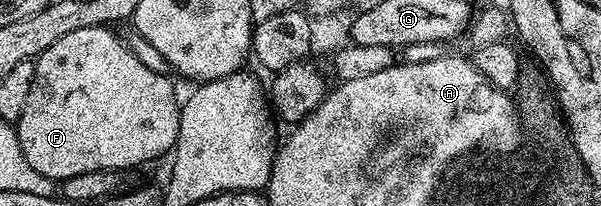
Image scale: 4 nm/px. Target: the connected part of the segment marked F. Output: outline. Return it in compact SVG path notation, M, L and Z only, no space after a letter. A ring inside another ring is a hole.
M97 25L96 27L80 27L80 31L71 31L64 39L56 39L48 51L44 51L34 61L34 82L28 95L28 103L24 103L24 115L16 122L20 147L24 151L24 159L40 171L40 175L52 178L56 183L68 179L72 175L84 175L88 171L123 171L133 165L142 165L145 161L154 161L161 153L169 154L174 149L178 137L178 116L180 97L174 94L171 78L164 74L156 74L151 68L144 67L136 55L126 46L121 36L114 34L113 28Z

